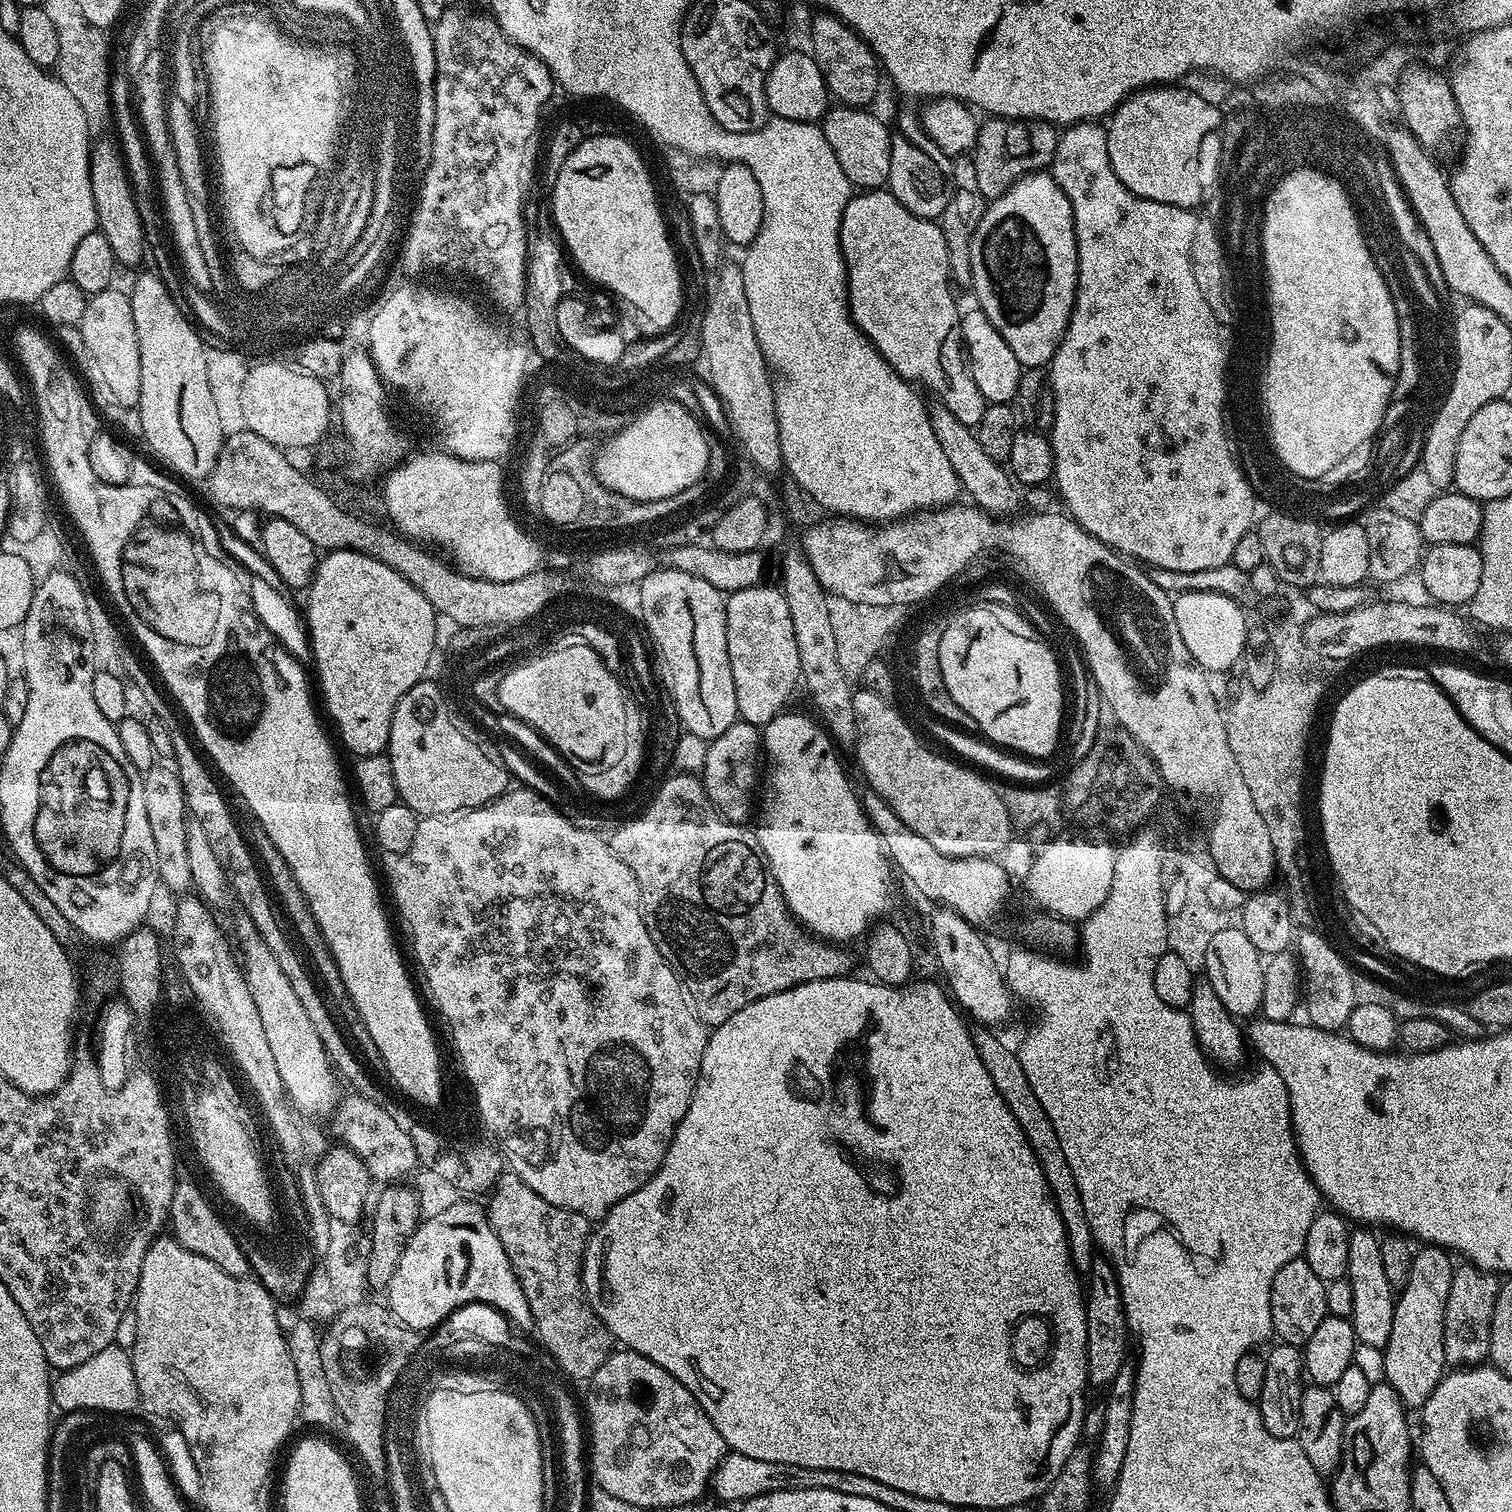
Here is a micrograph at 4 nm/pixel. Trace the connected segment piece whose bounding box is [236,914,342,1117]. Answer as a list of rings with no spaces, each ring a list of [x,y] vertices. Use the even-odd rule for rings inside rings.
[[[243,914],[237,916],[236,936],[240,939],[238,952],[242,957],[244,977],[250,986],[254,1006],[258,1006],[262,1030],[266,1030],[270,1051],[274,1053],[274,1063],[278,1065],[278,1074],[282,1074],[284,1091],[292,1107],[305,1117],[331,1117],[338,1107],[342,1091],[336,1085],[338,1076],[332,1067],[332,1061],[328,1059],[322,1038],[318,1038],[314,1022],[310,1022],[306,1010],[302,1010],[302,1002],[298,1002],[290,981],[286,979],[286,974],[282,974],[270,946],[262,942],[254,922]]]

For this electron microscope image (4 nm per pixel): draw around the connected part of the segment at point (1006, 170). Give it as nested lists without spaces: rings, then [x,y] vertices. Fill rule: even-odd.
[[[988,118],[980,124],[976,135],[976,147],[971,157],[976,175],[977,193],[985,201],[997,200],[1014,182],[1032,172],[1039,172],[1051,165],[1060,141],[1057,125],[1044,120],[1006,120]]]

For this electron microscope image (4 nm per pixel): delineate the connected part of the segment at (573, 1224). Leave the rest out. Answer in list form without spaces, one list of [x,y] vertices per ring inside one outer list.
[[[511,1170],[503,1173],[488,1198],[488,1204],[486,1203],[488,1225],[494,1230],[498,1242],[502,1242],[502,1250],[506,1250],[506,1258],[510,1258],[514,1274],[538,1272],[538,1268],[546,1268],[548,1272],[552,1270],[552,1278],[544,1276],[544,1288],[556,1288],[556,1296],[562,1298],[574,1296],[572,1290],[576,1290],[578,1284],[584,1284],[584,1248],[590,1235],[589,1220],[582,1214],[546,1202],[546,1198],[538,1198],[538,1194],[534,1194],[534,1190],[530,1190],[530,1186],[526,1186],[526,1182],[522,1182],[522,1178],[518,1178]]]

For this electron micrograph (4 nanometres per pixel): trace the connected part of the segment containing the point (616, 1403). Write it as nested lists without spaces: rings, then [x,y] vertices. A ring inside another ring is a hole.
[[[616,1350],[606,1358],[606,1362],[602,1362],[602,1366],[598,1366],[598,1370],[593,1374],[591,1380],[587,1381],[586,1388],[588,1388],[586,1428],[589,1433],[592,1431],[590,1476],[592,1480],[596,1479],[595,1483],[599,1488],[606,1490],[606,1494],[614,1494],[614,1498],[622,1498],[622,1502],[630,1502],[634,1506],[652,1510],[652,1508],[680,1508],[683,1504],[694,1503],[703,1492],[709,1491],[714,1470],[719,1466],[722,1457],[726,1455],[726,1445],[722,1434],[718,1434],[714,1422],[710,1422],[706,1410],[702,1410],[702,1406],[696,1401],[694,1394],[690,1394],[690,1390],[686,1390],[686,1386],[682,1386],[682,1382],[678,1382],[678,1378],[674,1378],[666,1370],[662,1370],[662,1366],[650,1362],[650,1358],[646,1358],[642,1354]]]

